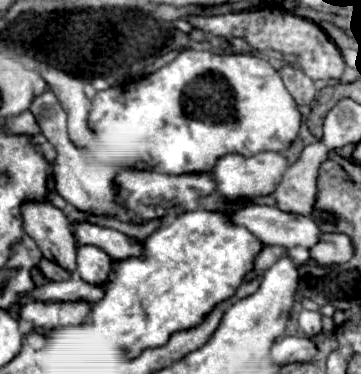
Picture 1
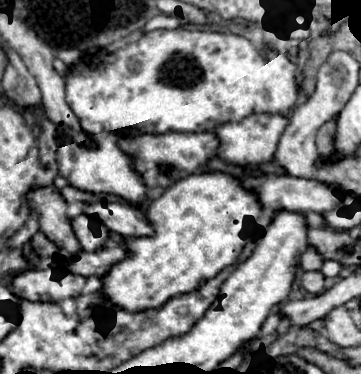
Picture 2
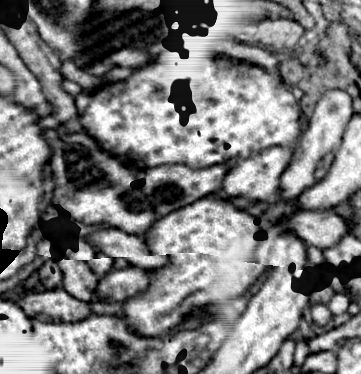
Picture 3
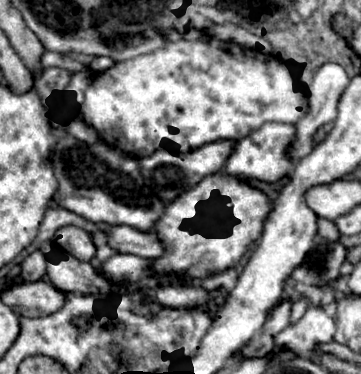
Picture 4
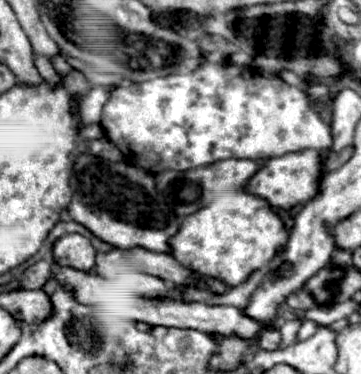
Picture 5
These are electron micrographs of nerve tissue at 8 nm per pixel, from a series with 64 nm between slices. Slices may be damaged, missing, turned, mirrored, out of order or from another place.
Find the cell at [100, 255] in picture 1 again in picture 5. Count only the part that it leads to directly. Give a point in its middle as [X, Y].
[76, 251]

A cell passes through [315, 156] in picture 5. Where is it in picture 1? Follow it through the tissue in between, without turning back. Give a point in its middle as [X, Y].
[236, 177]

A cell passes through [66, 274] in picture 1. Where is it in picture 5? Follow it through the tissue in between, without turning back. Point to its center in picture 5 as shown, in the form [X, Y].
[36, 277]

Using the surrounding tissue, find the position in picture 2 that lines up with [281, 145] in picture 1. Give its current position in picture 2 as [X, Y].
[274, 107]

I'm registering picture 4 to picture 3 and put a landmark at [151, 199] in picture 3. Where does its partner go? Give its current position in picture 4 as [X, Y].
[149, 189]

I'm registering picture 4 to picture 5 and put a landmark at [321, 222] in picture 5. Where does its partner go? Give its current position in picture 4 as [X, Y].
[312, 193]

